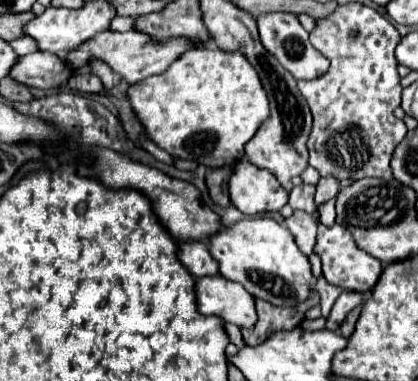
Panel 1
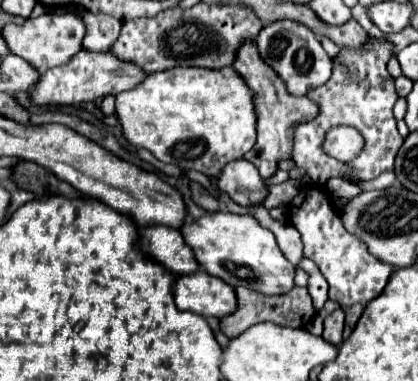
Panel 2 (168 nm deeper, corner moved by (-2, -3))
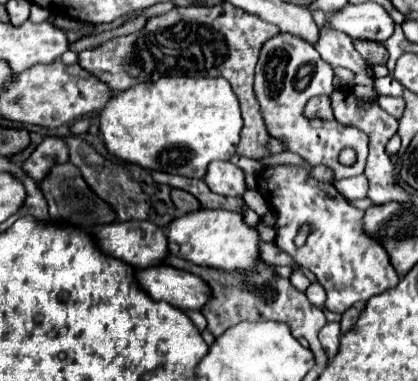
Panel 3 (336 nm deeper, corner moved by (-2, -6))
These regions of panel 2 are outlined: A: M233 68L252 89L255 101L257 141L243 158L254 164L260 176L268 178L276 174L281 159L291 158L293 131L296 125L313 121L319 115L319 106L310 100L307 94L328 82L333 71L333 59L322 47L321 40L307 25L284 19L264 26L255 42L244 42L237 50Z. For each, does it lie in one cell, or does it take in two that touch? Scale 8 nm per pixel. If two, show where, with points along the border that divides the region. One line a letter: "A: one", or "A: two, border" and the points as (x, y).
A: two, border (255, 42), (259, 56), (281, 80), (284, 88), (294, 96), (306, 96)

